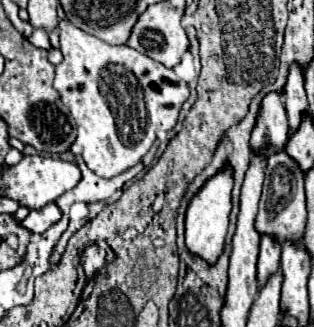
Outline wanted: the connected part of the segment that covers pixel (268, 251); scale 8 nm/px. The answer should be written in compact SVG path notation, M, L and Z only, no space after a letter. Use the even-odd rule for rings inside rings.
M262 236L257 261L258 284L262 286L266 278L278 270L278 266L280 266L280 244L276 244L272 236Z

